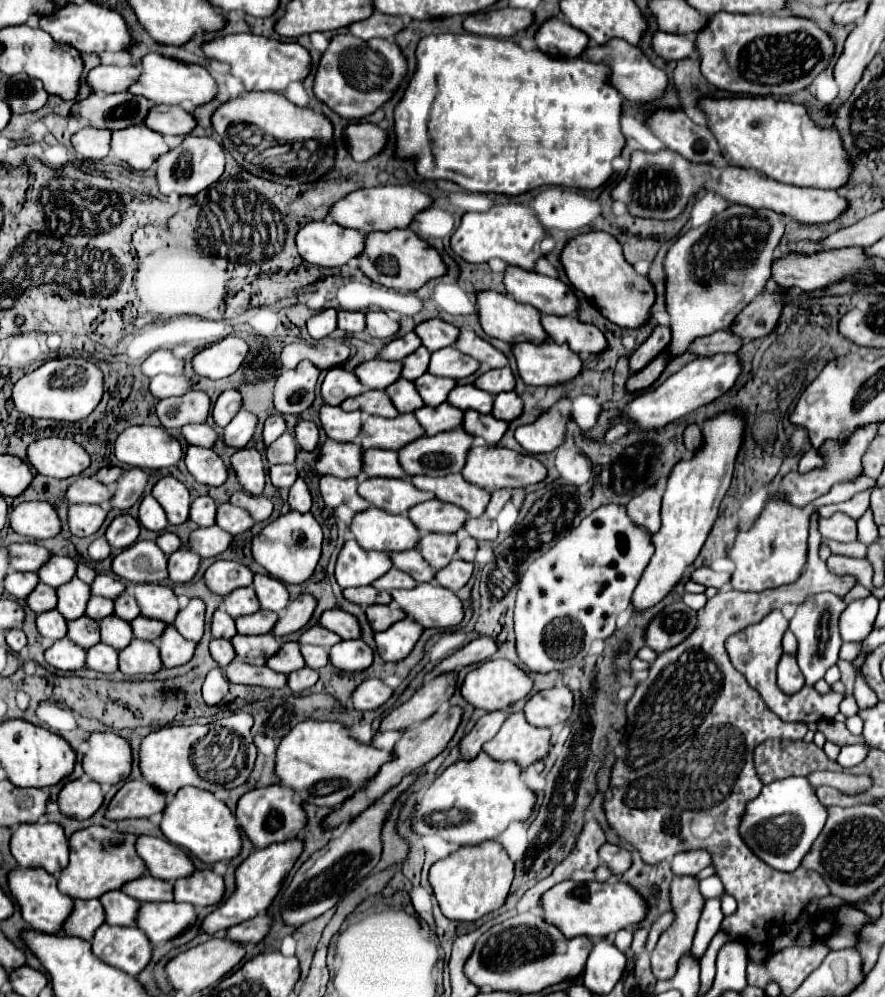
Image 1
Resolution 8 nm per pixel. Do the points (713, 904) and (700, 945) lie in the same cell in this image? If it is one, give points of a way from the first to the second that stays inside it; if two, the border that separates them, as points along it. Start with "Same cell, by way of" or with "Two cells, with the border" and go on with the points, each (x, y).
Same cell, by way of (710, 926)

